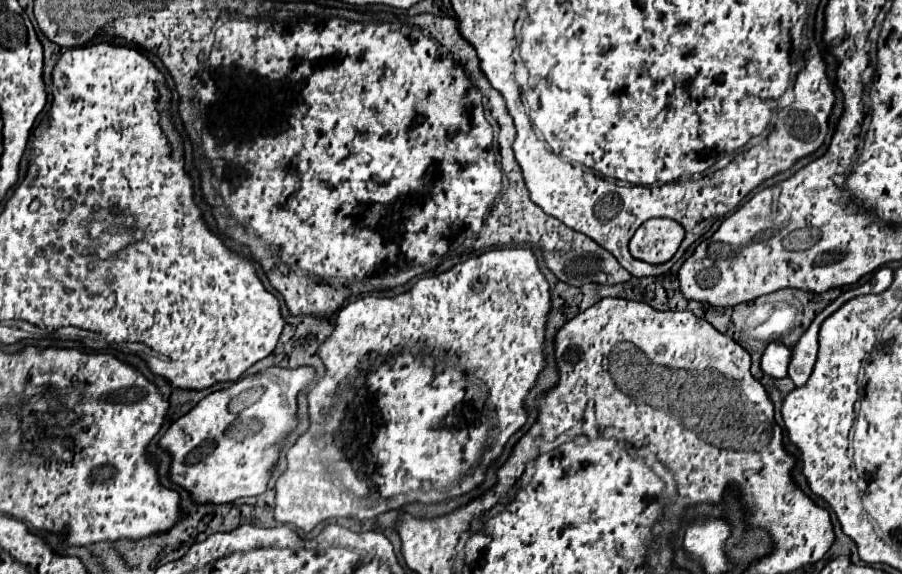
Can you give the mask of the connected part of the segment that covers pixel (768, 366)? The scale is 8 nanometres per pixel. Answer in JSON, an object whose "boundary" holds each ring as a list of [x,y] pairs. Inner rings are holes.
{"boundary":[[[769,342],[765,348],[765,354],[761,356],[761,370],[773,378],[783,378],[787,376],[787,366],[789,366],[791,350],[783,346],[781,342]]]}

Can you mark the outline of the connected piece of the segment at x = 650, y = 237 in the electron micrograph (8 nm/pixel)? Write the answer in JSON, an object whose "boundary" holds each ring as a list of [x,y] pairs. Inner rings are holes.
{"boundary":[[[653,218],[641,224],[629,242],[633,258],[647,264],[665,264],[685,238],[683,226],[671,218]]]}

